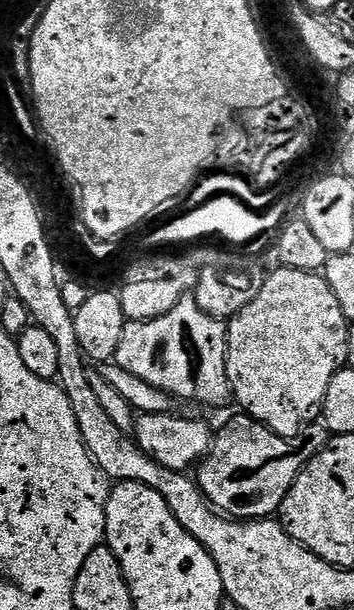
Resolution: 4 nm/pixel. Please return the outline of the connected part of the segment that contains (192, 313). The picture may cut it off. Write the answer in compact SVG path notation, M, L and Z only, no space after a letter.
M187 296L172 312L164 312L156 320L127 321L116 361L132 376L148 380L148 384L168 392L175 400L222 406L232 398L226 371L226 328L223 319L208 316L192 296Z

